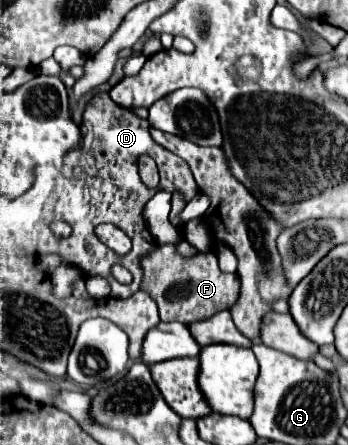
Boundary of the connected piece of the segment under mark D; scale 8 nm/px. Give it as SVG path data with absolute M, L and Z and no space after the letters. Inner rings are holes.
M108 93L94 95L94 99L84 111L80 131L82 131L80 149L74 149L72 153L68 153L68 157L64 157L64 167L56 181L58 199L54 205L54 217L58 221L66 221L72 227L72 235L60 239L48 229L48 233L42 233L40 237L38 253L58 253L70 265L76 265L78 269L82 267L84 275L106 277L112 285L112 295L126 299L132 297L136 291L140 291L144 281L144 271L140 261L152 249L156 249L156 241L146 229L142 209L156 191L168 189L168 185L180 185L180 169L190 169L190 167L178 155L170 153L168 149L160 149L160 145L150 137L150 123L138 117L134 111L116 105ZM144 153L150 155L158 165L160 185L156 189L148 189L140 181L138 157ZM100 223L112 223L120 227L132 239L130 253L118 255L110 247L106 247L94 233L96 225ZM116 263L120 263L132 273L134 279L130 285L122 285L114 279L112 267Z

